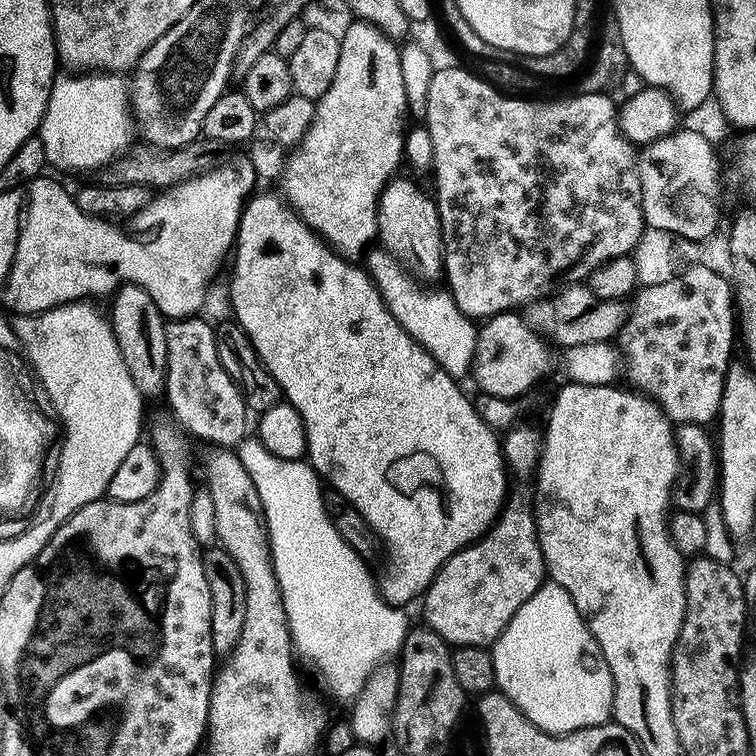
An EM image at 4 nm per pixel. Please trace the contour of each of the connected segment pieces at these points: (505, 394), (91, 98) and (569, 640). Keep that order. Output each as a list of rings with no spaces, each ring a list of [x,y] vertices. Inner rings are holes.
[[[519,311],[499,312],[496,316],[487,317],[479,325],[471,379],[476,379],[477,386],[481,388],[479,391],[485,396],[516,400],[526,395],[551,370],[551,350],[549,341],[533,330]]]
[[[120,74],[64,75],[52,85],[44,120],[38,129],[40,141],[46,146],[48,163],[53,169],[69,168],[72,172],[102,169],[134,140],[129,85]]]
[[[545,582],[532,597],[510,618],[506,630],[490,648],[496,675],[496,688],[524,711],[526,718],[543,732],[563,734],[577,732],[590,726],[609,723],[615,698],[610,666],[600,653],[588,623],[574,606],[570,594],[562,586]]]

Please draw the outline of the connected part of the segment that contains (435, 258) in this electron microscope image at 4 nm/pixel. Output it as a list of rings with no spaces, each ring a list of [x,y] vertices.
[[[393,177],[383,189],[376,205],[377,239],[381,247],[393,253],[419,279],[434,278],[443,273],[444,236],[441,234],[440,212],[435,201],[428,197],[408,178]]]

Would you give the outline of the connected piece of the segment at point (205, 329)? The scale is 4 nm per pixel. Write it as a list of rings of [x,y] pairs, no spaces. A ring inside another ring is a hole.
[[[194,315],[187,317],[182,320],[172,320],[166,327],[166,354],[168,355],[168,369],[166,370],[166,378],[164,379],[164,392],[162,394],[163,399],[168,399],[168,408],[172,411],[172,416],[189,432],[192,436],[197,436],[200,440],[205,440],[205,445],[208,446],[219,446],[221,448],[232,448],[233,446],[239,445],[240,441],[245,439],[247,430],[250,428],[250,420],[248,424],[248,416],[244,413],[244,404],[246,405],[246,396],[242,391],[242,388],[239,388],[232,379],[234,379],[233,373],[228,372],[224,368],[224,364],[218,356],[218,346],[215,342],[215,332],[216,329],[212,324],[208,325],[206,321],[200,320],[199,315]]]

